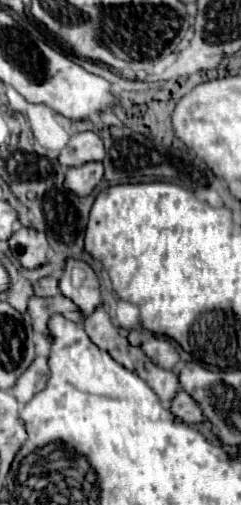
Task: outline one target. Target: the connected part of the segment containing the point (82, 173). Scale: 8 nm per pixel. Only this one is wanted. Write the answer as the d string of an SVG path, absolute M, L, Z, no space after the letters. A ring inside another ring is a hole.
M88 162L82 166L70 168L66 174L64 186L76 192L76 196L88 196L102 178L104 178L102 162Z

